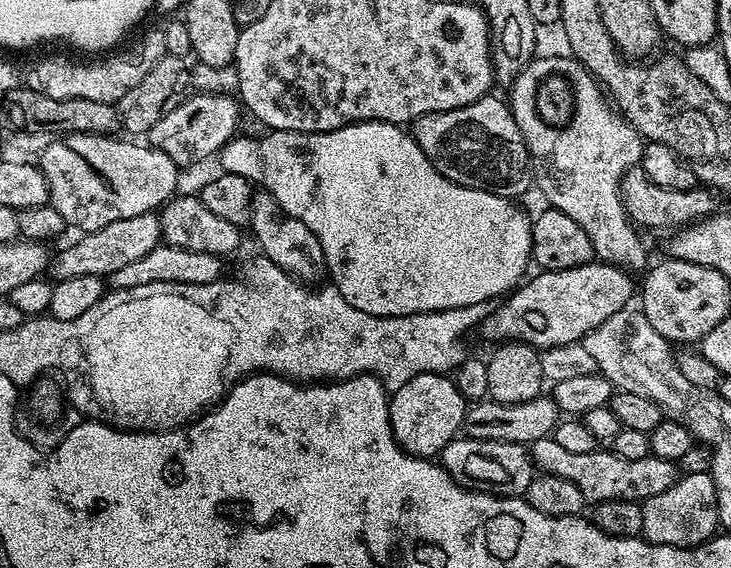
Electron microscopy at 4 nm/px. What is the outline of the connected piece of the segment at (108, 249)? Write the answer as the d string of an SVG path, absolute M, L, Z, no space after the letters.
M156 212L138 214L134 218L121 218L118 222L110 222L110 226L102 226L93 232L85 232L73 242L69 248L53 255L50 260L50 276L53 281L66 278L86 278L99 276L110 278L122 266L150 254L162 242L160 235L160 218Z

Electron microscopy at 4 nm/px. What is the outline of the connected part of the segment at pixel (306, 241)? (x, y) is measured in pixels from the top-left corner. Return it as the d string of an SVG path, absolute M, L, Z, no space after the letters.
M263 190L253 191L247 227L252 228L252 236L256 239L257 246L264 251L263 259L274 262L274 266L278 266L295 280L312 282L308 280L316 280L320 275L325 275L322 246L318 246L314 230L310 230L310 226L305 226L303 222L298 222L298 218L288 216L286 210L278 206L274 194Z

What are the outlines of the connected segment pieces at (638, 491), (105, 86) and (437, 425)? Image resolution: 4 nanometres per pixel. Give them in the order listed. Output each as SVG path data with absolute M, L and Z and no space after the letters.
M551 436L538 438L538 442L530 445L533 465L541 473L566 478L574 482L584 495L589 505L595 506L607 500L635 500L643 502L654 498L654 494L662 494L674 486L682 473L677 461L658 458L649 454L646 458L622 458L611 450L597 450L590 454L577 454L564 447Z
M160 26L152 28L137 44L129 48L121 47L99 58L88 58L85 64L67 60L64 56L48 56L38 61L28 73L23 73L23 83L30 90L38 90L38 94L46 94L49 98L86 98L86 102L117 105L122 94L138 86L138 82L142 82L142 78L146 78L146 74L150 74L150 70L154 70L154 66L165 56L167 46L164 31Z
M442 372L418 374L406 386L395 389L388 401L390 426L394 438L411 456L439 457L441 450L461 435L464 426L466 401L455 379Z

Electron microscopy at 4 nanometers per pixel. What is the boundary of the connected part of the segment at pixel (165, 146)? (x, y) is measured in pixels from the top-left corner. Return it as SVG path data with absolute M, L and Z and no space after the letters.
M200 92L189 96L182 106L174 106L162 122L155 124L146 134L151 147L162 150L178 166L196 164L199 160L208 160L217 155L229 140L237 135L236 108L238 104L231 95L219 92Z

